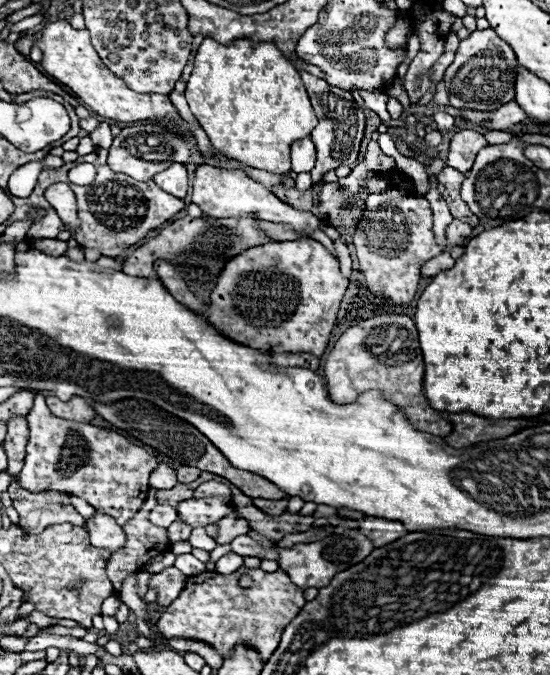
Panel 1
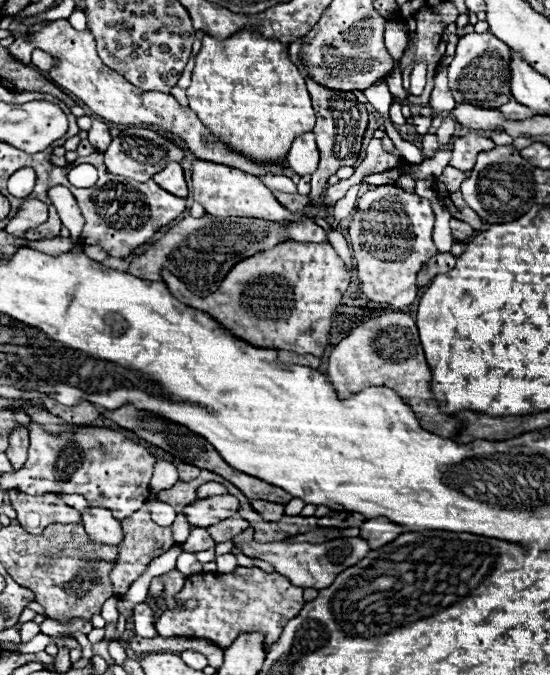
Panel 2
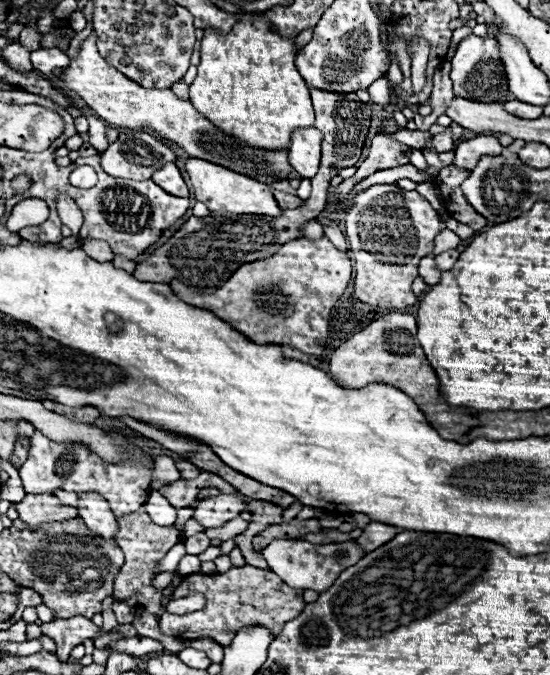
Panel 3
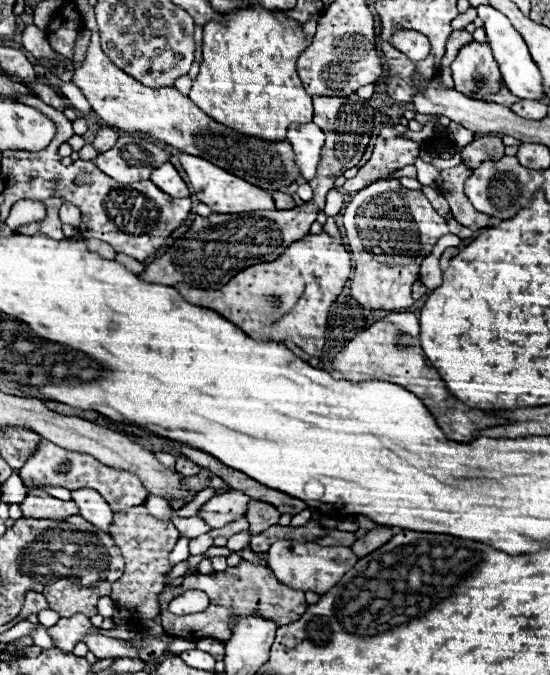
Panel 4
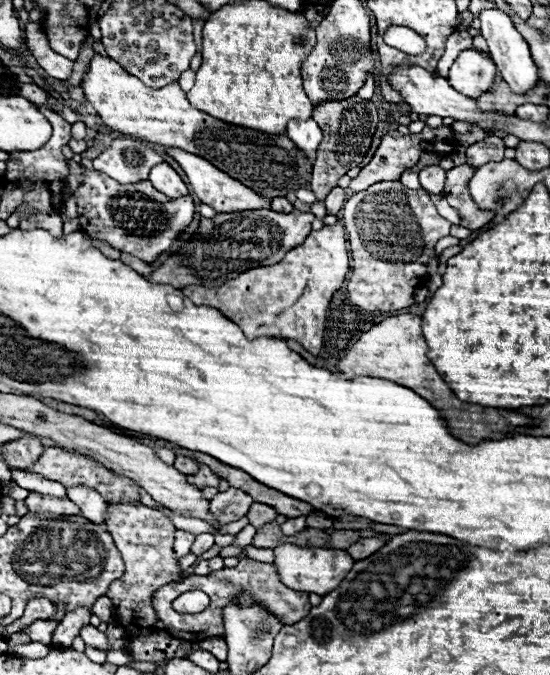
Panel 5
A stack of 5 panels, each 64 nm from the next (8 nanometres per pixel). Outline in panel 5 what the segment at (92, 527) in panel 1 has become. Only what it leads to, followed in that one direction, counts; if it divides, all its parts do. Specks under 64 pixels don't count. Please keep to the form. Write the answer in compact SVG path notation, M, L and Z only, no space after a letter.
M74 486L68 488L68 498L82 510L82 516L86 516L90 522L100 526L106 524L108 504L102 500L102 496L98 496L98 492L86 486Z

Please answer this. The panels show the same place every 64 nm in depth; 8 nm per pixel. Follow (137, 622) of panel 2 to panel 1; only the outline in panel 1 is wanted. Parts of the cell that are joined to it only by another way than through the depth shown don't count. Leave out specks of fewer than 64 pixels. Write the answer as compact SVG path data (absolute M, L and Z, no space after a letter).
M138 572L130 574L128 580L124 580L122 590L120 590L120 598L136 614L140 636L152 636L152 630L148 626L148 606L138 596L138 584L136 584L136 580L138 580Z

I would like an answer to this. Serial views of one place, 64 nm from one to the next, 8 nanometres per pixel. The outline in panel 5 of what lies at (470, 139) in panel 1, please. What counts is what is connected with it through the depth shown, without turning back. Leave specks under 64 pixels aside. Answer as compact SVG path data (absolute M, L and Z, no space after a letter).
M488 136L484 138L482 142L476 142L476 144L470 144L466 148L466 164L474 166L474 168L480 168L482 164L486 162L498 162L504 158L504 140L498 138L498 136Z

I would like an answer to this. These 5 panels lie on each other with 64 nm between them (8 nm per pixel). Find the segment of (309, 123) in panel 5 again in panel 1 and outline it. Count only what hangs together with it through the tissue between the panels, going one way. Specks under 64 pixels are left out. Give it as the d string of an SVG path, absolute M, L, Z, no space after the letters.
M302 138L292 144L292 170L296 174L310 172L314 168L314 160L316 160L316 150L310 138Z

